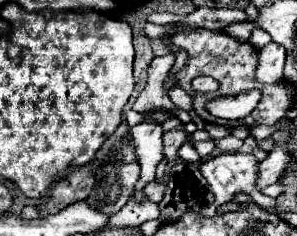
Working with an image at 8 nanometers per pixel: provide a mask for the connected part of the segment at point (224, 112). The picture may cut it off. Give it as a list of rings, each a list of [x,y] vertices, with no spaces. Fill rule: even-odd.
[[[251,90],[235,96],[225,96],[209,102],[206,109],[216,118],[239,120],[249,115],[257,106],[261,90]]]

